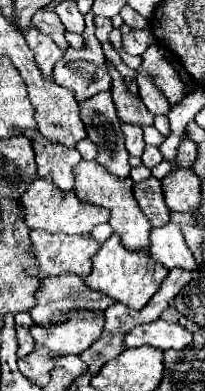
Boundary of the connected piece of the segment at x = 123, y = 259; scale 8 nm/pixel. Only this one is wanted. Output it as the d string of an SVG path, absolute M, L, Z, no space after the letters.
M112 234L94 256L92 272L84 278L86 286L94 290L102 290L102 294L116 298L118 302L130 306L132 310L142 310L148 300L156 294L162 280L168 276L168 268L154 262L148 254L148 250L128 250L122 246L120 236Z

